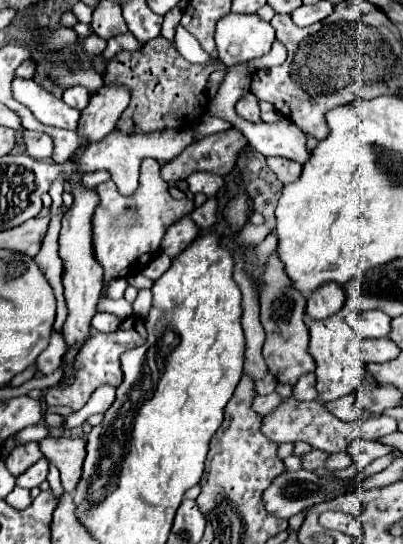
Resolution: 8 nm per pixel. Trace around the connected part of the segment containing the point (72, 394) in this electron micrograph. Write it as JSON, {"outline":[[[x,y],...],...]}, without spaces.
{"outline":[[[140,317],[124,319],[114,333],[94,333],[84,343],[80,353],[76,355],[74,381],[70,385],[56,383],[56,385],[48,387],[48,391],[44,393],[46,405],[68,405],[72,411],[80,411],[84,407],[84,403],[90,399],[90,393],[94,393],[94,389],[98,389],[98,385],[108,383],[108,385],[118,387],[122,383],[122,377],[124,377],[122,367],[120,367],[120,355],[128,349],[140,347],[144,341],[146,341],[146,327],[144,327],[144,321]]]}

